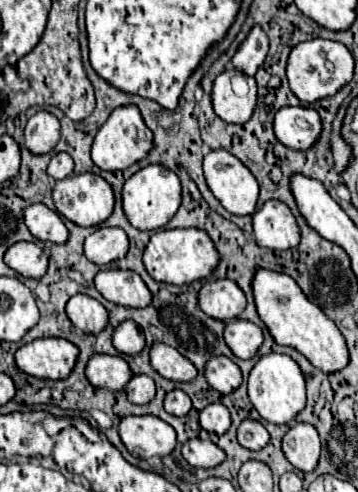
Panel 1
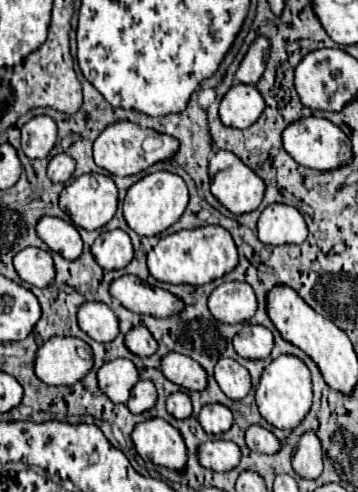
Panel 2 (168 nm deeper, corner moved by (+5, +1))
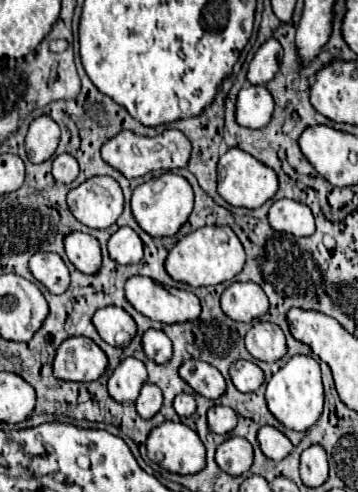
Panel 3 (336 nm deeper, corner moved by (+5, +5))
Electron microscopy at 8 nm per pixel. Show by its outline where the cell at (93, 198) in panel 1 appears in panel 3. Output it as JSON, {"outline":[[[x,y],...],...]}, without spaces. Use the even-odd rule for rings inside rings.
{"outline":[[[92,177],[68,193],[72,215],[90,229],[108,229],[124,209],[124,195],[112,177]]]}

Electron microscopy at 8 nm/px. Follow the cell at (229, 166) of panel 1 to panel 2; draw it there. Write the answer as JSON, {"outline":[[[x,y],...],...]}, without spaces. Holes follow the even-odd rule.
{"outline":[[[216,151],[208,167],[212,195],[234,215],[254,211],[264,197],[264,181],[234,153]]]}

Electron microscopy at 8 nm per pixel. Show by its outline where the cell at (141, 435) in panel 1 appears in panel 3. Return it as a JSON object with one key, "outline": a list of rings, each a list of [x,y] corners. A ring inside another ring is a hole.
{"outline":[[[166,421],[148,435],[148,457],[166,471],[194,475],[206,467],[206,447],[184,423]]]}

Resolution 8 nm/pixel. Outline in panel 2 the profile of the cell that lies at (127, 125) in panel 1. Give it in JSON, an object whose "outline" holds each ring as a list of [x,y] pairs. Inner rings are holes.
{"outline":[[[118,121],[108,125],[94,141],[94,161],[98,167],[112,175],[136,175],[158,161],[168,161],[178,151],[178,141],[170,135],[160,135],[152,129],[144,129],[132,121]]]}

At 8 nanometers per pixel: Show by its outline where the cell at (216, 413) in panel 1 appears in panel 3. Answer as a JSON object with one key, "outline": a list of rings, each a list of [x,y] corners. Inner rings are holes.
{"outline":[[[214,405],[208,411],[208,429],[212,433],[230,433],[236,425],[236,413],[230,407]]]}

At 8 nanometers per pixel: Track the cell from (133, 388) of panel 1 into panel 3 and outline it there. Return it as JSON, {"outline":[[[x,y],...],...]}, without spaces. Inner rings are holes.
{"outline":[[[146,383],[140,391],[140,397],[136,401],[136,409],[138,409],[138,415],[142,419],[152,419],[162,407],[162,391],[152,385],[152,383]]]}

